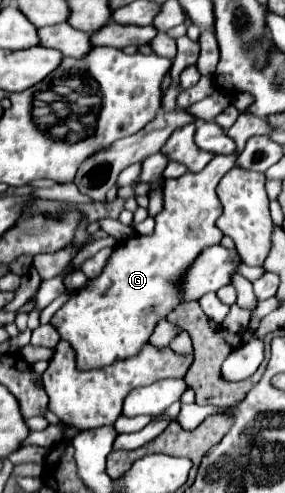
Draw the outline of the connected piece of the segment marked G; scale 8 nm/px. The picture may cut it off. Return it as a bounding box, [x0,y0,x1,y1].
[52,157,236,371]

